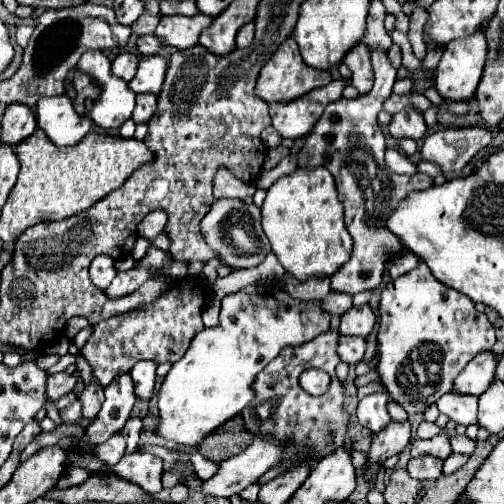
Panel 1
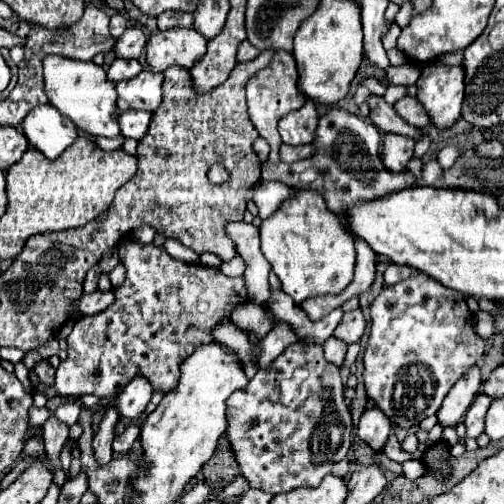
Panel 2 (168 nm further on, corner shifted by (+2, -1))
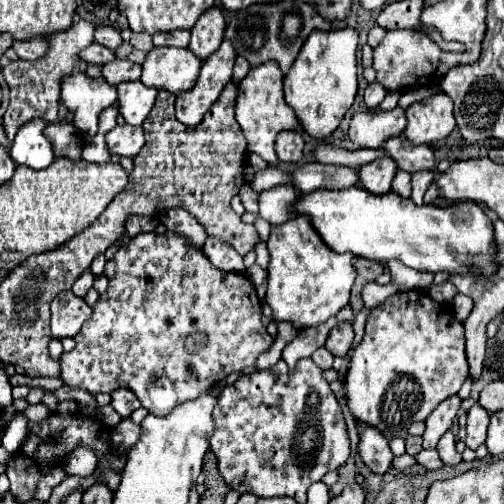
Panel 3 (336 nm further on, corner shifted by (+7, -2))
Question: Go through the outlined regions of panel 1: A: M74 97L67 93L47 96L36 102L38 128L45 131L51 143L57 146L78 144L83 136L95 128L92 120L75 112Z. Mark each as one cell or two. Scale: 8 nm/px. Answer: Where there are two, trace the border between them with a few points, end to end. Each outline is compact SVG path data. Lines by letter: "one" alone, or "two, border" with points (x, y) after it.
A: one

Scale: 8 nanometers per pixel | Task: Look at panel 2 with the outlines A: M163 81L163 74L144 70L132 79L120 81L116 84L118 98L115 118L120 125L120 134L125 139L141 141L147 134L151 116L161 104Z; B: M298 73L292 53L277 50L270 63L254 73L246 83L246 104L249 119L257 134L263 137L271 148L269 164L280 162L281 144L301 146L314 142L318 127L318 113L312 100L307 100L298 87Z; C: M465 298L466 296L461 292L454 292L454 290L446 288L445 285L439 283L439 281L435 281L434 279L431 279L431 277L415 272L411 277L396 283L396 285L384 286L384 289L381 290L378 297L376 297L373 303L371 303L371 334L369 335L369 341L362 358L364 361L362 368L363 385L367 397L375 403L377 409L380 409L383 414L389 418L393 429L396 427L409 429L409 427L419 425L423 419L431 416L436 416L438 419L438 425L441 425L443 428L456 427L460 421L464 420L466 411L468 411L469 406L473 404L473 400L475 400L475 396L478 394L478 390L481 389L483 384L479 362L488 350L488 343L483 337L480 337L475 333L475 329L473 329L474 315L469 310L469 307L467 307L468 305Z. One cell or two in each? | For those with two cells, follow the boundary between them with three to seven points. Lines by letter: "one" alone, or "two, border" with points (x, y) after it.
A: two, border (151, 114), (145, 110), (129, 109), (117, 119)
B: two, border (307, 100), (297, 110), (288, 112), (278, 121), (277, 130), (282, 143)
C: two, border (478, 364), (476, 363), (448, 391), (436, 411), (436, 415)

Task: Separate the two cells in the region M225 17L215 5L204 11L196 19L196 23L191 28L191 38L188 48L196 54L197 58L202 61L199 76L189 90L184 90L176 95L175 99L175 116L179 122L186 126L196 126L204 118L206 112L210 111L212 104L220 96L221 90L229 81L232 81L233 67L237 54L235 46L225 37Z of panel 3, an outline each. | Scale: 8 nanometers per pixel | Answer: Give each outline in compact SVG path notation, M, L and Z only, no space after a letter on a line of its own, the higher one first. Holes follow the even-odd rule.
M215 5L211 6L196 19L196 23L192 26L188 48L201 61L206 60L220 47L225 37L225 26L227 24L220 8Z
M224 37L220 47L202 61L194 86L176 95L175 116L179 122L191 127L201 122L223 87L232 81L236 58L235 46Z

